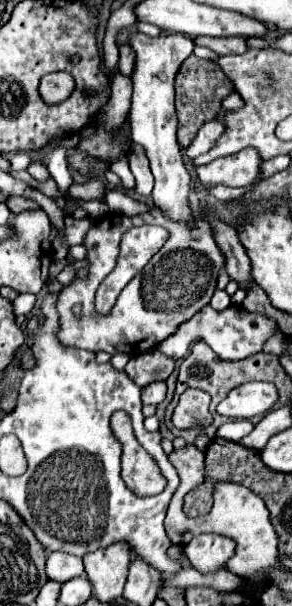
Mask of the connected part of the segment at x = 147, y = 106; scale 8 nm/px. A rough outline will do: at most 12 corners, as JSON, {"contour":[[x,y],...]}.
{"contour":[[130,34],[132,142],[156,178],[154,204],[194,220],[176,142],[174,76],[184,34]]}

